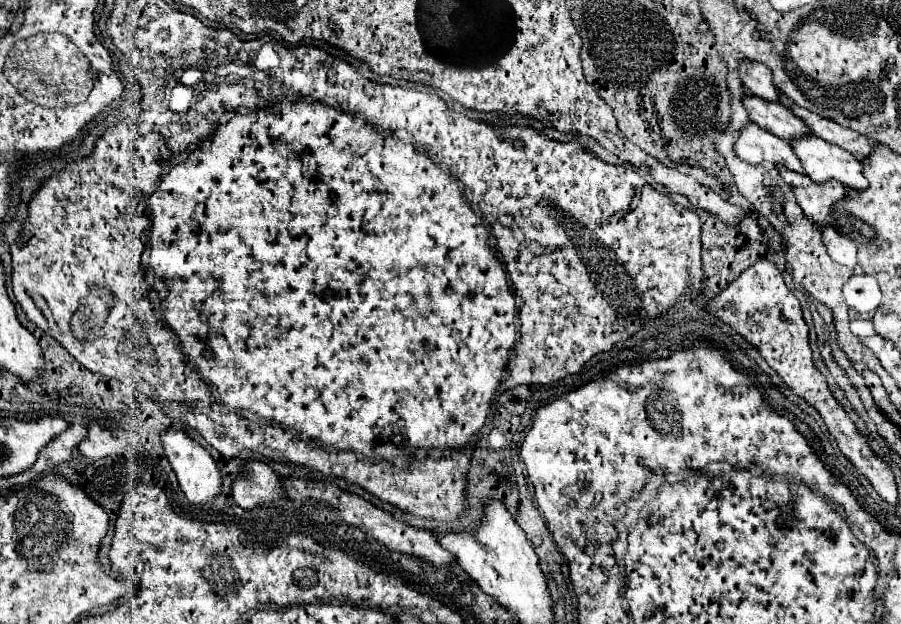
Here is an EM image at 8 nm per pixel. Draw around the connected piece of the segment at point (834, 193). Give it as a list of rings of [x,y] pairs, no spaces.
[[[777,167],[785,183],[791,185],[803,213],[815,223],[815,225],[825,225],[825,227],[835,227],[839,229],[837,221],[833,219],[833,207],[847,197],[847,187],[837,181],[827,181],[827,183],[815,183],[807,175],[793,173],[785,167]]]

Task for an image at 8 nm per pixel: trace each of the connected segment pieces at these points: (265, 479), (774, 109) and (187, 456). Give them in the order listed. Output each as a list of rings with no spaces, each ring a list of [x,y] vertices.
[[[247,461],[231,485],[233,499],[243,509],[253,509],[255,505],[265,505],[283,499],[285,491],[279,483],[275,471],[263,461]]]
[[[747,95],[743,103],[745,103],[753,123],[757,123],[759,127],[765,127],[767,131],[775,133],[777,137],[781,137],[785,141],[801,139],[811,133],[809,127],[789,107],[785,107],[779,101],[771,103],[761,97]]]
[[[169,427],[163,431],[163,449],[165,449],[165,457],[169,459],[173,471],[177,473],[179,485],[183,489],[183,493],[187,495],[189,503],[193,505],[201,505],[213,497],[219,495],[221,491],[221,473],[217,469],[217,463],[213,461],[213,457],[197,443],[193,441],[185,431],[181,431],[179,427]]]

